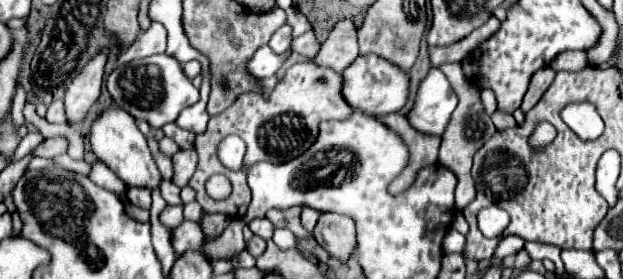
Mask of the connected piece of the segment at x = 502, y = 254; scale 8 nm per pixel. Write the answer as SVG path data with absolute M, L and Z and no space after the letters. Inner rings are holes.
M508 234L508 236L502 236L502 240L498 242L496 250L494 250L494 256L496 258L506 258L514 252L520 252L524 248L524 242L520 236L514 236L514 234Z

